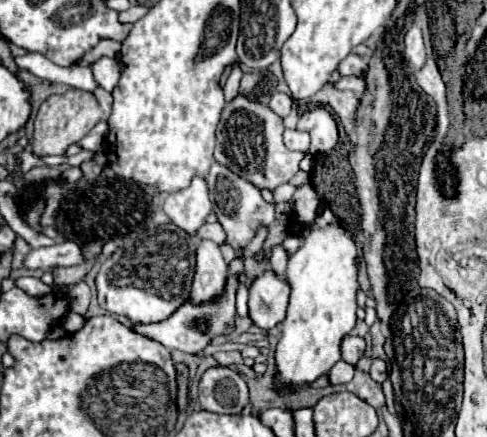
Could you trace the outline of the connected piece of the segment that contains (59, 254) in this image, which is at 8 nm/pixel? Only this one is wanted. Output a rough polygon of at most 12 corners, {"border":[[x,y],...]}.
{"border":[[75,242],[31,250],[23,268],[47,270],[83,262]]}

